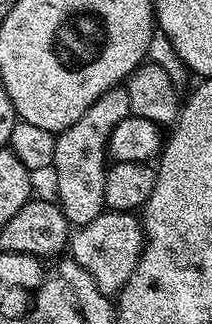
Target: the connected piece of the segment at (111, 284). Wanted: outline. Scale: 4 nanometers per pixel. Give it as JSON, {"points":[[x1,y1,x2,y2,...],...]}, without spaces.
{"points":[[106,210,96,220,77,227,68,243,69,257,92,276,96,288,108,296,116,296,128,284,136,264,142,259,144,231,139,215,125,210]]}

